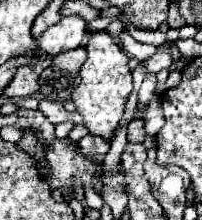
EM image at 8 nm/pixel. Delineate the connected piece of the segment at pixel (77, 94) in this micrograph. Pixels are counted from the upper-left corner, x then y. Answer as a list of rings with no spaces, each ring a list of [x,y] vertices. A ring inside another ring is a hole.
[[[106,31],[92,33],[90,43],[86,45],[86,51],[88,51],[88,59],[80,69],[80,85],[78,89],[74,89],[72,101],[76,105],[76,111],[84,117],[84,125],[88,127],[90,135],[110,141],[124,115],[126,101],[134,89],[132,73],[126,65],[128,57]]]

